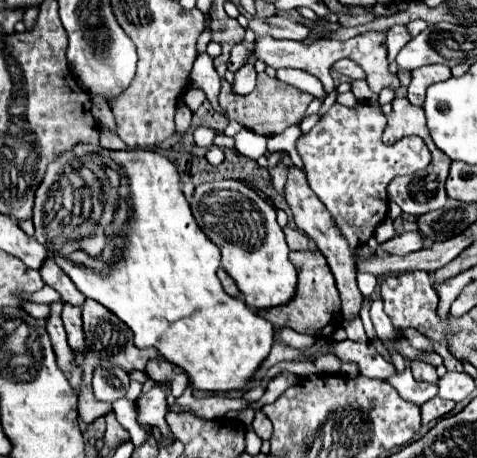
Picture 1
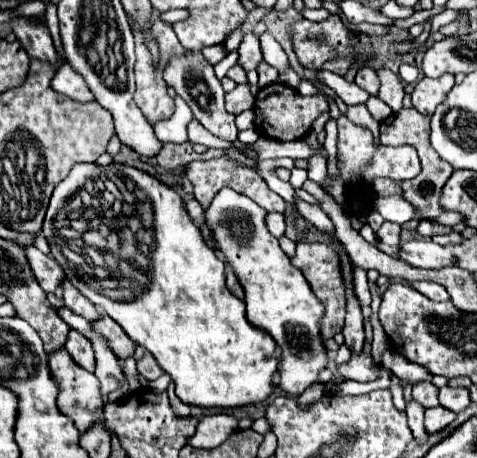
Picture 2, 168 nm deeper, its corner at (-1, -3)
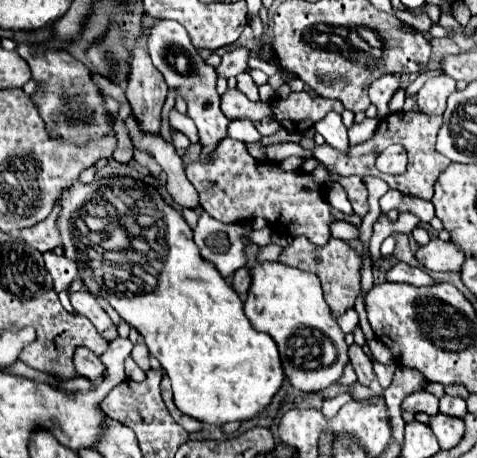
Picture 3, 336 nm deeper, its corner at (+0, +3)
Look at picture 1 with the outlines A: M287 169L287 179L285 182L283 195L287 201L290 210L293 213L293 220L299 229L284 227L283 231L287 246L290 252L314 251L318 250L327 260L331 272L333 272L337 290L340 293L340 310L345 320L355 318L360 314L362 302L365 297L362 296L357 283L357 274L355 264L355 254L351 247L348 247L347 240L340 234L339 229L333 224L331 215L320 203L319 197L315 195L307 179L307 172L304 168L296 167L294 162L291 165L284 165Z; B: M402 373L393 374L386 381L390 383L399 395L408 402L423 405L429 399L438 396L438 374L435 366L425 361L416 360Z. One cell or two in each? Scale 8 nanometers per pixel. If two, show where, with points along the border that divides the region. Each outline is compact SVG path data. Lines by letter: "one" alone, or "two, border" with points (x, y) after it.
A: two, border (297, 229), (300, 229), (312, 240), (316, 249)
B: two, border (411, 370), (411, 374), (419, 381), (428, 381), (435, 384)

